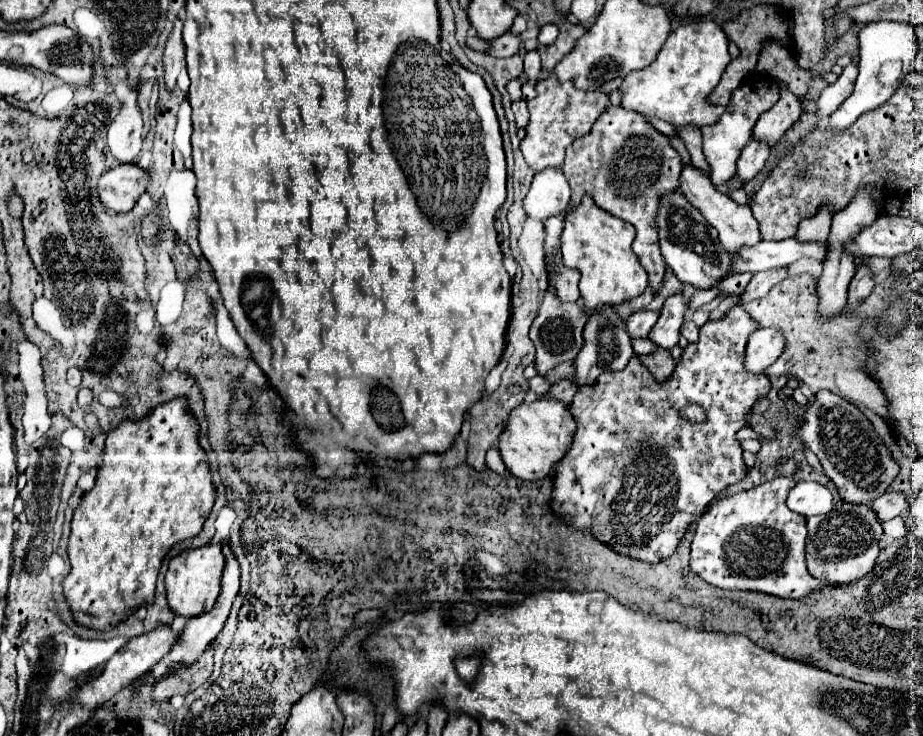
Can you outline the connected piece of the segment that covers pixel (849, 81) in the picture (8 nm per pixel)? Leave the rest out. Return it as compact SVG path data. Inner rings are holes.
M857 62L845 66L841 76L837 78L837 82L829 84L821 92L821 98L817 102L817 116L819 118L827 118L845 98L849 98L849 94L853 92L853 86L855 86L855 78L857 78Z

